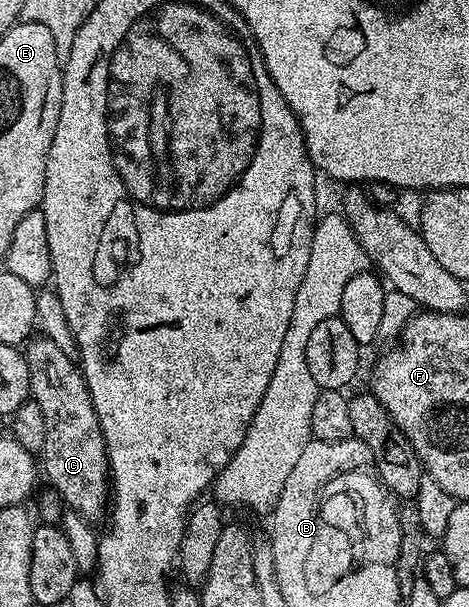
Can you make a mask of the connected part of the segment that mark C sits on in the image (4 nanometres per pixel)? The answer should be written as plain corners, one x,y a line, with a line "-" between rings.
44,334
34,337
26,345
25,355
31,379
31,396
45,410
45,442
41,453
41,472
52,489
58,492
60,500
68,509
77,511
90,522
105,516
109,508
109,469
107,467
107,447
101,434
97,414
93,410
93,398
87,389
81,368
76,361
65,356
64,351

